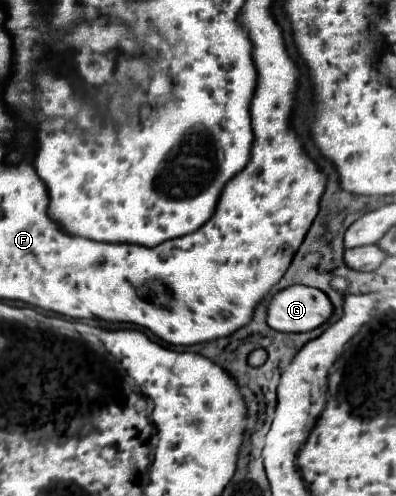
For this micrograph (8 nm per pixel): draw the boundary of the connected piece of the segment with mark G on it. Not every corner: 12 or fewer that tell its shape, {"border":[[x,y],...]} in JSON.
{"border":[[310,286],[280,290],[268,326],[308,332],[332,314],[330,298]]}

